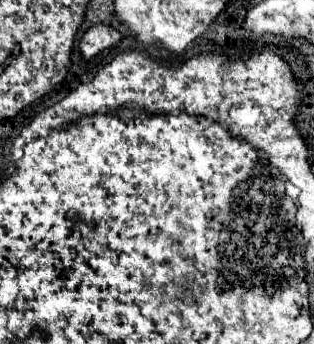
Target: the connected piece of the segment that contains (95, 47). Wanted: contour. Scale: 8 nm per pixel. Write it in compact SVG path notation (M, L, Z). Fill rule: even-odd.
M106 24L90 26L88 32L84 34L84 38L80 40L80 50L82 50L84 60L94 58L98 52L106 50L108 46L116 44L118 40L120 40L120 32L114 30L112 26L106 26Z

